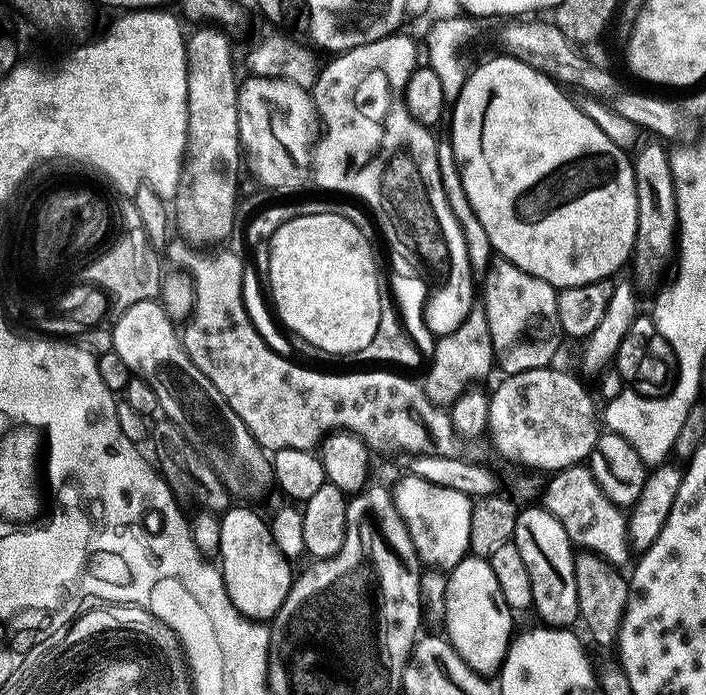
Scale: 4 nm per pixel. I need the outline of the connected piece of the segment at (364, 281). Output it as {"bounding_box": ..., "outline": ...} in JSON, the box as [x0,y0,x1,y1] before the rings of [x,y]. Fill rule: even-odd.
{"bounding_box":[266,212,380,358],"outline":[[[337,212],[306,214],[278,226],[267,245],[266,284],[272,287],[270,300],[279,323],[297,332],[306,343],[344,358],[365,349],[378,331],[380,276],[364,231]]]}

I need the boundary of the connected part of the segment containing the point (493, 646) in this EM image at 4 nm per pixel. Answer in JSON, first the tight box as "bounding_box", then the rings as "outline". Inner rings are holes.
{"bounding_box":[442,554,514,674],"outline":[[[469,554],[450,569],[447,578],[446,610],[442,621],[446,638],[474,671],[481,674],[499,673],[514,632],[514,612],[506,598],[502,598],[502,589],[498,586],[498,578],[494,578],[491,563],[483,556]]]}

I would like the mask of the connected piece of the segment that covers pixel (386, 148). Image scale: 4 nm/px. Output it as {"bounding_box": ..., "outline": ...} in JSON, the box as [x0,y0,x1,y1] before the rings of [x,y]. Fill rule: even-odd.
{"bounding_box":[310,34,474,338],"outline":[[[393,34],[386,38],[378,38],[378,42],[366,42],[366,46],[354,46],[350,50],[333,55],[332,60],[328,65],[321,67],[316,74],[316,81],[310,88],[310,97],[312,99],[312,107],[315,109],[319,123],[322,125],[322,131],[319,133],[318,139],[315,141],[310,157],[310,180],[317,184],[320,188],[325,188],[325,193],[340,194],[336,192],[345,192],[345,197],[355,198],[361,205],[366,206],[367,211],[371,213],[374,220],[380,223],[380,228],[384,232],[389,232],[392,235],[392,240],[396,243],[396,248],[400,252],[412,251],[418,259],[424,263],[424,268],[428,271],[426,273],[427,283],[430,285],[427,304],[424,307],[424,323],[436,338],[450,334],[456,327],[458,327],[468,313],[474,307],[472,301],[472,279],[474,273],[472,270],[472,263],[466,254],[466,238],[462,234],[462,226],[458,222],[458,218],[454,214],[454,210],[450,206],[450,202],[446,198],[446,190],[442,186],[442,174],[438,170],[438,150],[436,149],[437,137],[432,136],[433,129],[427,124],[420,124],[412,116],[408,109],[408,102],[404,97],[410,76],[418,67],[418,60],[416,60],[416,44],[410,37],[405,34]]]}

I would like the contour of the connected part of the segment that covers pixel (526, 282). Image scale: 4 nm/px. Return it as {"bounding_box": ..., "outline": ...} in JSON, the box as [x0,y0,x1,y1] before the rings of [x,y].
{"bounding_box":[482,259,565,376],"outline":[[[493,259],[487,272],[483,273],[484,301],[482,307],[490,322],[490,338],[492,339],[492,354],[501,373],[513,376],[526,370],[538,370],[549,367],[552,360],[560,352],[560,340],[565,339],[564,331],[558,318],[558,290],[550,282],[542,278],[534,278],[534,274],[526,274],[518,266],[508,260]]]}

